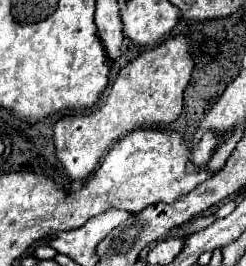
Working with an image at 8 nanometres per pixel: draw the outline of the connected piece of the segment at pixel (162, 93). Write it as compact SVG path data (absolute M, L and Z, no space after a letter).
M183 36L169 38L161 46L141 54L121 68L105 104L99 110L61 118L55 124L53 142L69 180L85 180L97 168L101 156L135 128L175 122L183 112L183 90L191 80L191 70L193 60L189 56L189 40Z

